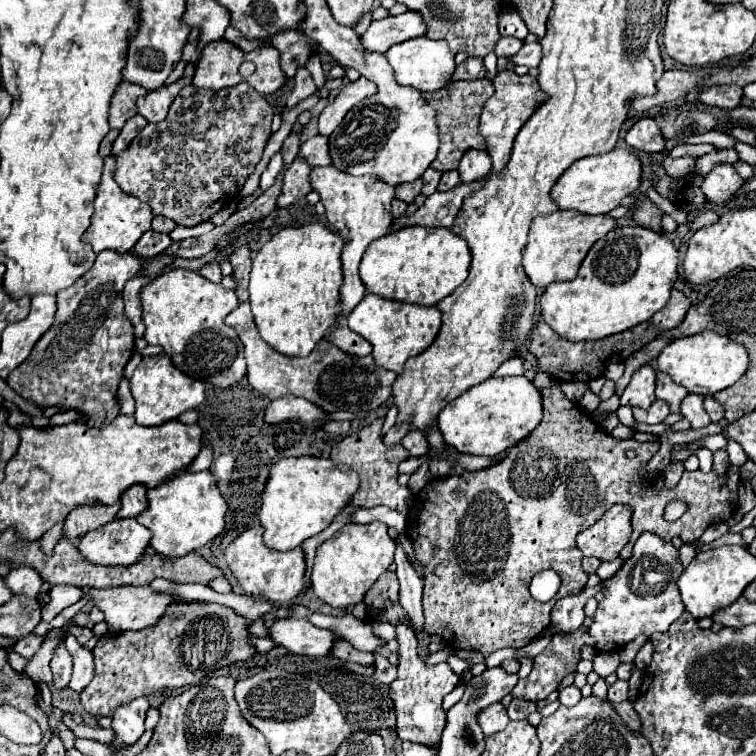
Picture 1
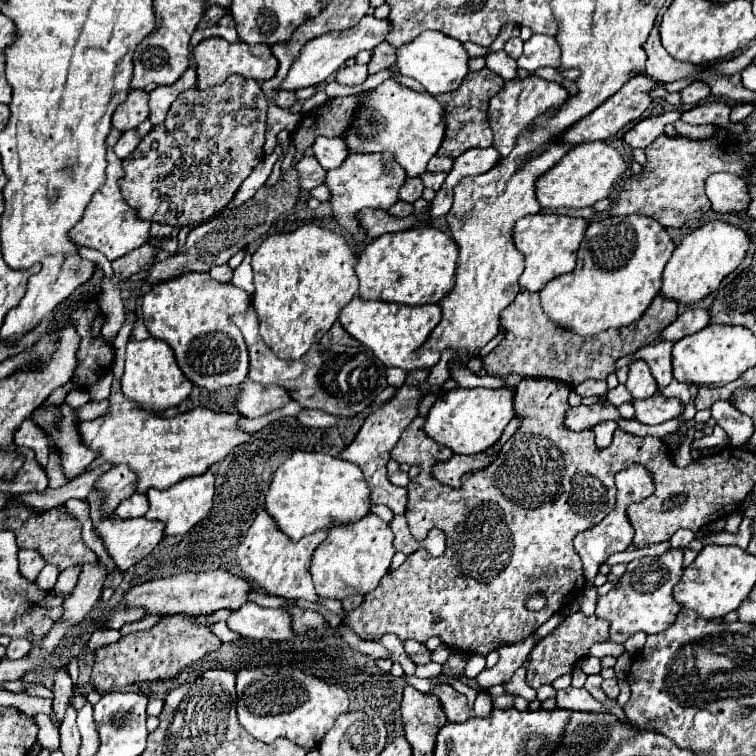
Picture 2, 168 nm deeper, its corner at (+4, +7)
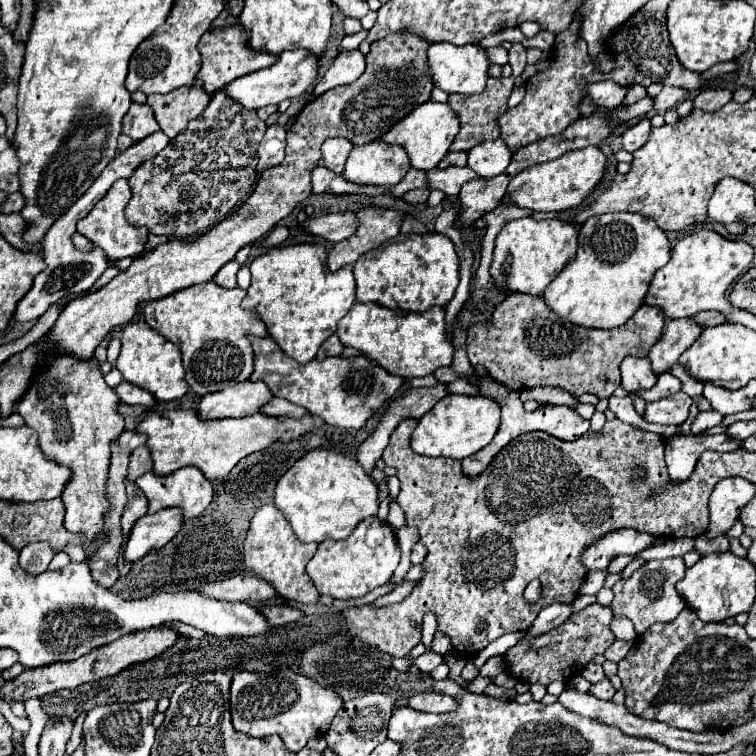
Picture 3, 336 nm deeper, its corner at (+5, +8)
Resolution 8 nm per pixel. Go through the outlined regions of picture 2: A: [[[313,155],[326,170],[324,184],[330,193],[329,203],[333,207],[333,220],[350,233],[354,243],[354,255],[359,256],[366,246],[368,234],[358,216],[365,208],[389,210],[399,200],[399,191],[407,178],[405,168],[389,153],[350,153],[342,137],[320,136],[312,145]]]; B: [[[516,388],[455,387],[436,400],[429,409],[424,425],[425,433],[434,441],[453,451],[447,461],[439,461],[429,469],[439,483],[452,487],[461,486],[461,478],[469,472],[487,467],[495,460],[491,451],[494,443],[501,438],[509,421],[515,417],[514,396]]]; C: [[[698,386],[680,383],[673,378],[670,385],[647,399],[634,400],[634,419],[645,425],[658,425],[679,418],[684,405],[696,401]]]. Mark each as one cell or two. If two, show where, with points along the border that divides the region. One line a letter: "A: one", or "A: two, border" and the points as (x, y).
A: two, border (350, 153), (338, 166), (326, 170)
B: two, border (490, 451), (468, 455), (453, 454)
C: two, border (659, 391), (665, 396), (673, 396), (683, 405)

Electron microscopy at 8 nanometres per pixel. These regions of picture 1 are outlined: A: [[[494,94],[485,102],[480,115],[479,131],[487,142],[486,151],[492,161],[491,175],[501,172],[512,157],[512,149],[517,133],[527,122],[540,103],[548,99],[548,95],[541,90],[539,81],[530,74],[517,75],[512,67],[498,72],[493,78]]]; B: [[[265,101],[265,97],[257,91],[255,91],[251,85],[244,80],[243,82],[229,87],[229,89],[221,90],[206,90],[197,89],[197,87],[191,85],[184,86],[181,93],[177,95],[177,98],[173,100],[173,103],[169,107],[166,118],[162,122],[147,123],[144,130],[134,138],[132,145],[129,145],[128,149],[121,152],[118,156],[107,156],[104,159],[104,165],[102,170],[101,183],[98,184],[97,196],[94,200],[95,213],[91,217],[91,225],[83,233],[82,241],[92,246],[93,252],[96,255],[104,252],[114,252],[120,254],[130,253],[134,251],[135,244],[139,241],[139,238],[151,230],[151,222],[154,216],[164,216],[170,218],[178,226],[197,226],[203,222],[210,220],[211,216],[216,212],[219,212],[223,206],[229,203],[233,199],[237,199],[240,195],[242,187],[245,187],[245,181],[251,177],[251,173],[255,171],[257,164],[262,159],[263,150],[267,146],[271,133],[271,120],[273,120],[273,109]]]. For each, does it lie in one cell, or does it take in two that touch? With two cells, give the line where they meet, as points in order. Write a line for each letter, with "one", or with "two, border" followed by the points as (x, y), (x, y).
A: one
B: two, border (116, 157), (113, 173), (116, 183), (126, 193), (138, 197), (147, 204), (154, 215)

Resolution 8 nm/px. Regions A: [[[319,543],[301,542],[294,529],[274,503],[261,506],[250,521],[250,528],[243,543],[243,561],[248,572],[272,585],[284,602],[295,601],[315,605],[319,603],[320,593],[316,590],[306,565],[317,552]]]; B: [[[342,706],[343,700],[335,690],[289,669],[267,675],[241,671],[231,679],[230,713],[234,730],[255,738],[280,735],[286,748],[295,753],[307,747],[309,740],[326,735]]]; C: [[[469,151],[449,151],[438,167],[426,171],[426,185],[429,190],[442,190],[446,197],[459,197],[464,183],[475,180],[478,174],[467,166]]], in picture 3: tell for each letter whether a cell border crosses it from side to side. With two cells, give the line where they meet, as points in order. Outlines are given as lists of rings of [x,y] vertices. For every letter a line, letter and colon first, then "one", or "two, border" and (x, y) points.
A: one
B: one
C: two, border (466, 166), (450, 165), (442, 168), (438, 167)

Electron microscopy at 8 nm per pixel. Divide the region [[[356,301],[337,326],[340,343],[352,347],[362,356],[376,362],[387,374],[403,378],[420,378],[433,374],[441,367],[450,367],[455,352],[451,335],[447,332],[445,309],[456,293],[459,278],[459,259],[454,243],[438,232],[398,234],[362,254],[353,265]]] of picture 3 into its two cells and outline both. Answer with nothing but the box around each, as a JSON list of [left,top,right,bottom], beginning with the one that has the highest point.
[[353,232,459,314],[337,302,455,378]]

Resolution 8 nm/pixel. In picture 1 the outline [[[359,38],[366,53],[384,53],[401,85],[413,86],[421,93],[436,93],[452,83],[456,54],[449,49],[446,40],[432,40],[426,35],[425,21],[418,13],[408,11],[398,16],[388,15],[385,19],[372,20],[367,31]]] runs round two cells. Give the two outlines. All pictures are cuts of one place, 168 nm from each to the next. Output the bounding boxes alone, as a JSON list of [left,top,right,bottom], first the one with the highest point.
[[359,12,426,53],[384,36,456,93]]

